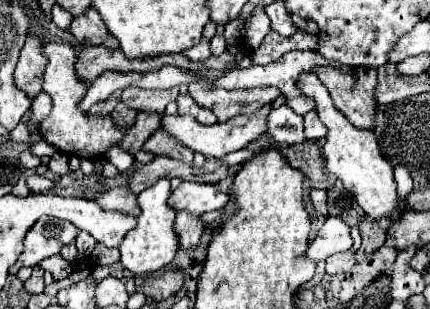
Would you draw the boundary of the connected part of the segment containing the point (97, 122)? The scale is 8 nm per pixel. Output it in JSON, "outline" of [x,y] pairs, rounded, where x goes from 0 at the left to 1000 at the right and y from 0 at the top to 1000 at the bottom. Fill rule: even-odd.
{"outline":[[[105,139],[100,178],[109,184],[109,210],[100,236],[100,294],[123,320],[123,359],[91,398],[95,443],[156,502],[179,502],[202,515],[226,515],[244,502],[249,476],[277,463],[291,424],[272,417],[258,379],[212,379],[193,359],[179,359],[174,340],[193,314],[202,275],[174,249],[174,223],[170,223],[170,204],[179,197],[174,159],[147,139]]]}

